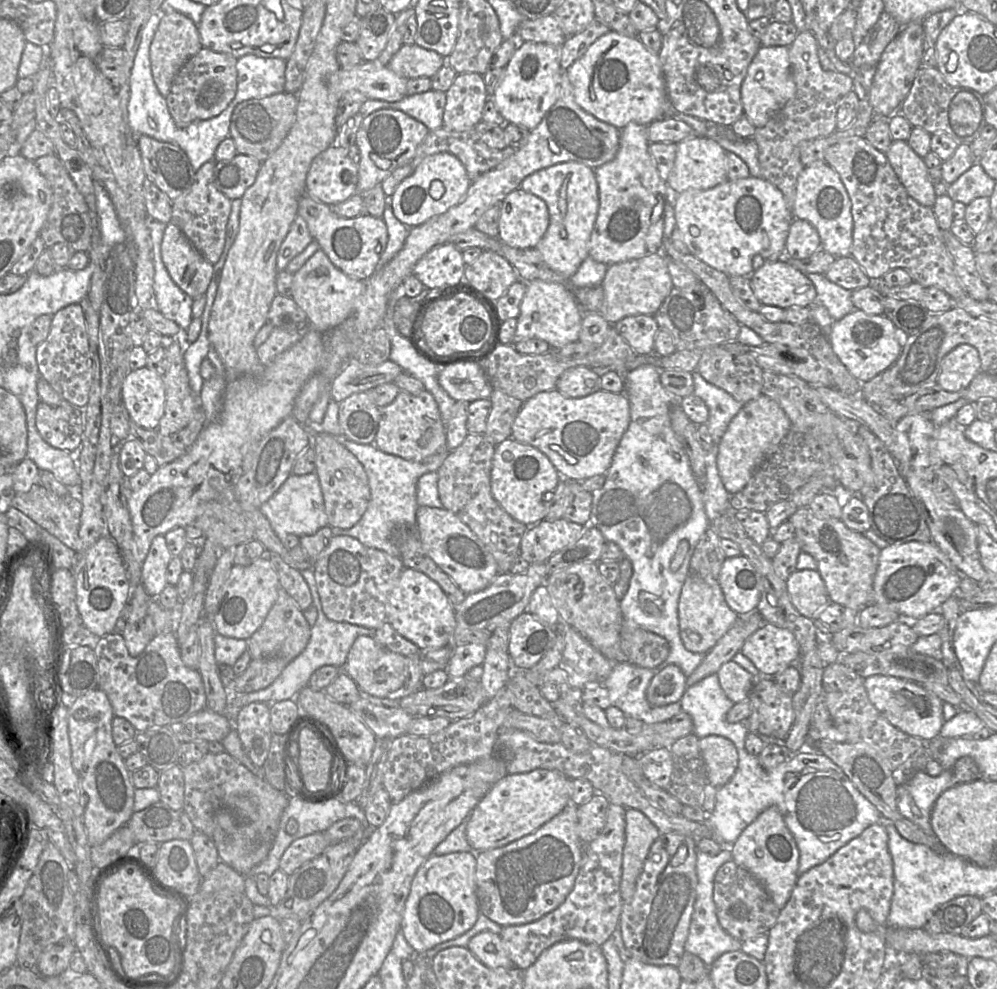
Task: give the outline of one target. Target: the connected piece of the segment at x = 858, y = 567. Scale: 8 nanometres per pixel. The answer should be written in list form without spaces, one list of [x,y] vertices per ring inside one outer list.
[[[807,507],[798,508],[789,518],[802,551],[817,562],[829,600],[844,608],[862,610],[873,602],[873,581],[881,549],[863,533],[849,529],[841,519],[819,519]]]

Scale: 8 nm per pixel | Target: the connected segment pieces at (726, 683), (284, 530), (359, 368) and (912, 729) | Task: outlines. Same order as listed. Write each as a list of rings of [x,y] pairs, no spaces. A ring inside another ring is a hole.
[[[730,660],[720,667],[717,675],[721,688],[733,703],[748,699],[750,690],[755,683],[752,674]]]
[[[316,472],[305,475],[291,474],[279,490],[259,510],[268,519],[273,531],[280,540],[289,534],[298,537],[313,535],[328,525],[324,498]]]
[[[350,358],[331,382],[331,397],[340,403],[354,393],[393,382],[402,372],[403,369],[390,359],[369,365]]]
[[[873,675],[864,679],[864,686],[872,704],[896,728],[923,741],[940,736],[945,722],[943,702],[921,684],[895,676]]]

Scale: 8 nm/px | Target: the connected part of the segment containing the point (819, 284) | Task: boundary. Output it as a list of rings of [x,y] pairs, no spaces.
[[[808,273],[806,275],[815,286],[816,302],[821,303],[828,310],[834,322],[855,309],[851,300],[852,291],[829,281],[824,274]]]

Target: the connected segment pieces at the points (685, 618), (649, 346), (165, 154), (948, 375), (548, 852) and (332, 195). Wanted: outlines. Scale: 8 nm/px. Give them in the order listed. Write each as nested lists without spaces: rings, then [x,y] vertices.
[[[690,573],[682,587],[678,617],[684,647],[693,653],[708,653],[740,618],[727,604],[719,582],[712,577]]]
[[[636,315],[625,317],[615,323],[613,327],[637,355],[655,354],[655,337],[660,328],[654,316]]]
[[[147,135],[137,136],[137,144],[146,177],[171,201],[187,191],[195,171],[187,154],[178,145],[158,141]]]
[[[960,344],[943,359],[937,383],[946,391],[966,389],[981,371],[981,361],[976,348]]]
[[[568,805],[534,833],[506,846],[477,852],[476,887],[482,914],[502,927],[534,922],[558,908],[574,887],[583,859],[577,834],[578,806]]]
[[[335,143],[313,159],[306,177],[306,193],[309,196],[328,206],[333,206],[357,193],[359,163],[349,157],[348,150]]]

